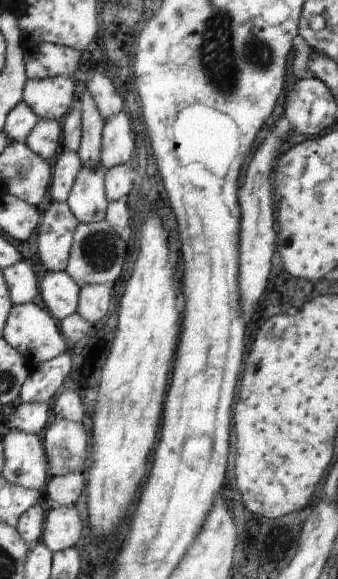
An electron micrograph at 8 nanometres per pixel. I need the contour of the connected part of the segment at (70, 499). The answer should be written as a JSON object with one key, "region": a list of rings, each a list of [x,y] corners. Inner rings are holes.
{"region":[[[77,472],[76,474],[52,476],[43,494],[48,506],[68,507],[78,501],[82,491],[84,491],[84,479],[82,479],[82,473]]]}

